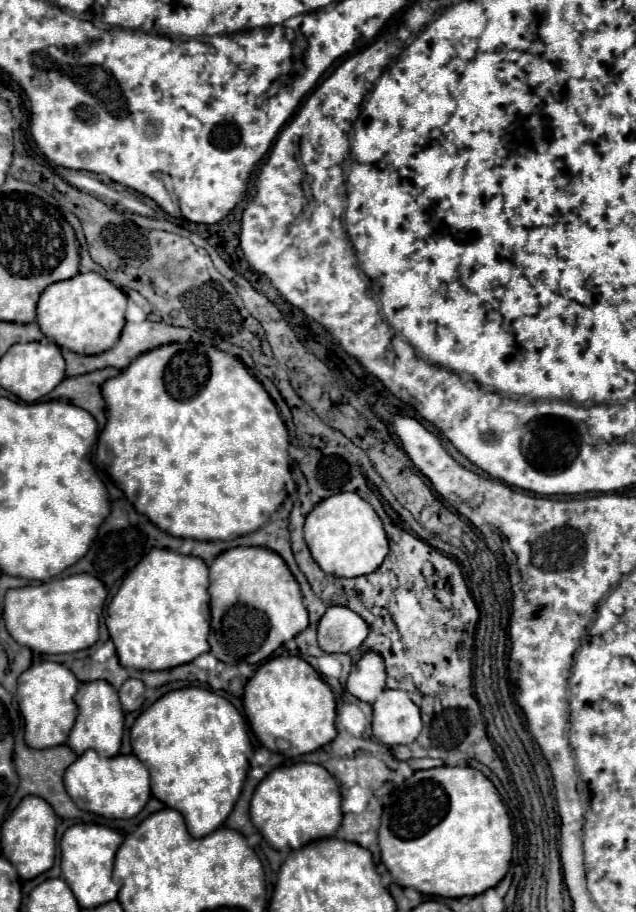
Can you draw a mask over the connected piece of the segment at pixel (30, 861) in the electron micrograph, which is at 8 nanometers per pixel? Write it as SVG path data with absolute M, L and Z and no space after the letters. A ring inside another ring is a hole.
M26 796L2 824L2 856L12 862L19 878L32 880L50 870L56 854L56 814L50 804L38 796Z

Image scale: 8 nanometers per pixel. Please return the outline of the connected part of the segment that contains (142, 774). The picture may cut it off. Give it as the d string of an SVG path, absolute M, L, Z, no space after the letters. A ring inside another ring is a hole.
M86 750L72 766L68 766L64 774L64 784L66 792L78 808L112 820L134 818L150 800L148 770L134 754L102 758L94 750Z

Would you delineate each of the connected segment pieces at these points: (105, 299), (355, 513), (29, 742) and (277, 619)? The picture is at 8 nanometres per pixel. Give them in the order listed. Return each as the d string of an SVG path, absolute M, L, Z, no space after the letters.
M88 272L88 274L78 274L70 280L50 284L42 292L38 300L38 326L42 334L52 338L60 348L90 356L90 354L106 352L108 348L112 348L112 344L116 344L124 328L124 312L126 312L126 294L120 288L116 288L112 282L108 282L104 276L96 272Z
M342 492L322 500L306 518L304 540L316 564L332 576L356 578L374 572L388 554L388 538L372 506L358 494Z
M42 662L30 666L18 678L18 706L24 718L24 742L28 748L54 748L66 744L66 738L76 720L74 694L80 686L78 678L58 662Z
M232 548L210 566L212 634L226 650L226 662L258 664L308 628L302 592L286 562L268 548Z

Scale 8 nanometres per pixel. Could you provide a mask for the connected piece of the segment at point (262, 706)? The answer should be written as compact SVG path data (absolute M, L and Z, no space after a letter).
M276 656L262 664L244 688L244 712L262 746L287 758L314 752L336 738L336 702L330 686L298 656Z

